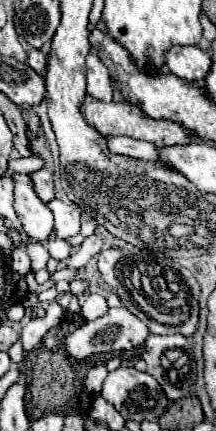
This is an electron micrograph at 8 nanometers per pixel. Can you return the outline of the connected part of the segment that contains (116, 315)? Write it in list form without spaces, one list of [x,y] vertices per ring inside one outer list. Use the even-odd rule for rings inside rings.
[[[109,308],[107,314],[93,322],[85,322],[79,328],[75,328],[71,334],[65,336],[65,352],[71,356],[75,362],[83,362],[85,358],[101,352],[123,352],[123,350],[133,350],[145,342],[149,336],[149,328],[133,316],[127,308]]]

